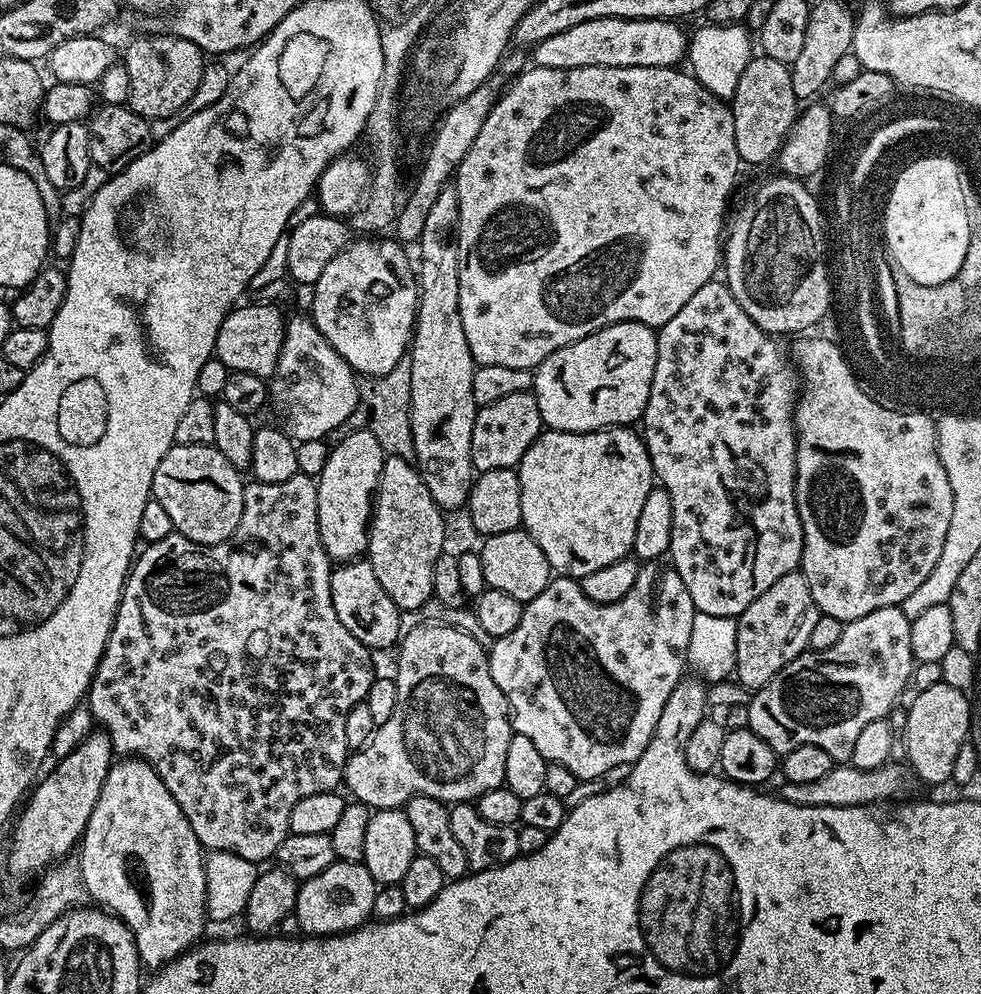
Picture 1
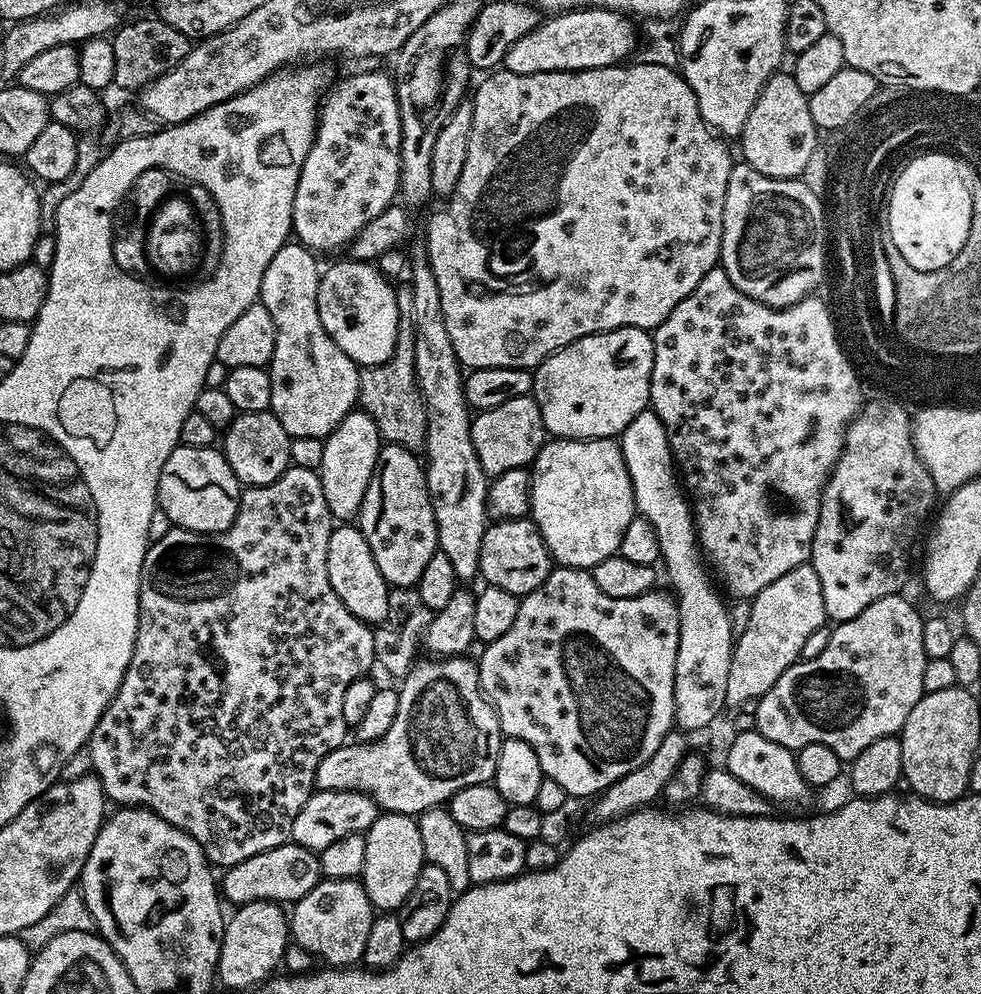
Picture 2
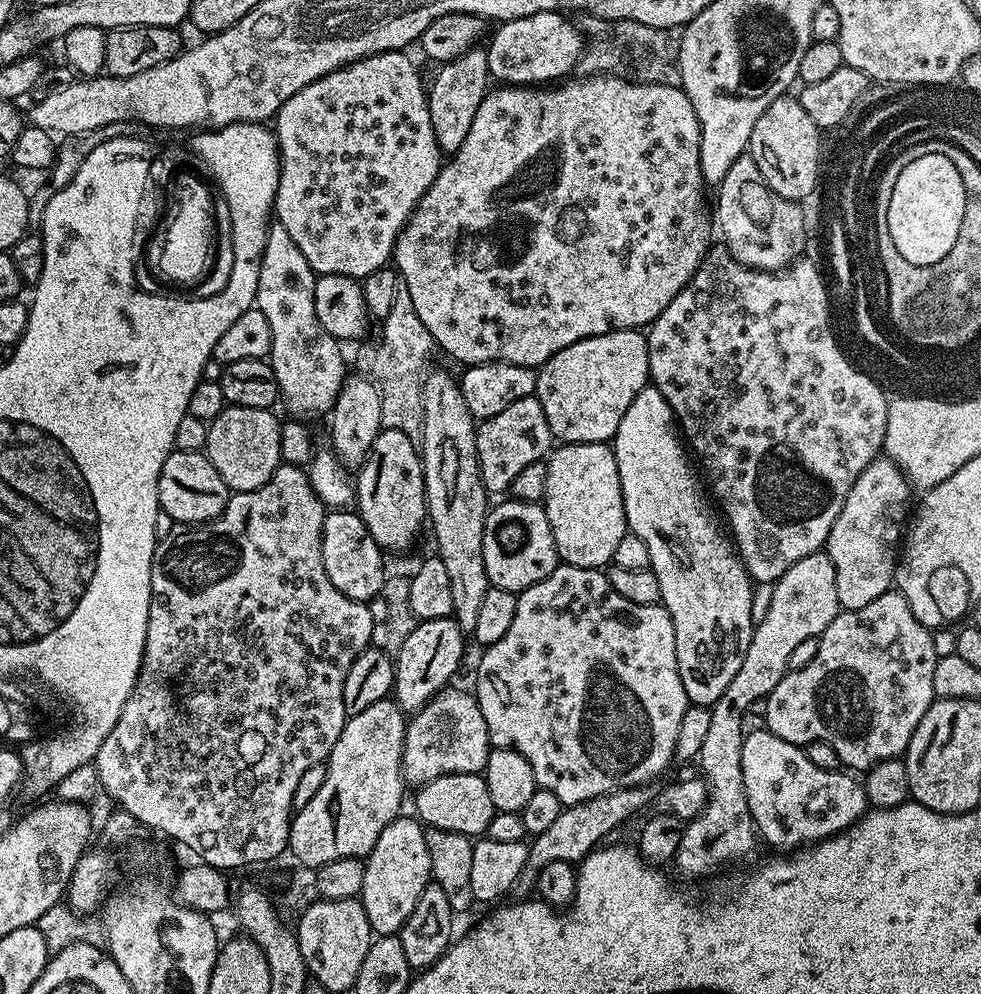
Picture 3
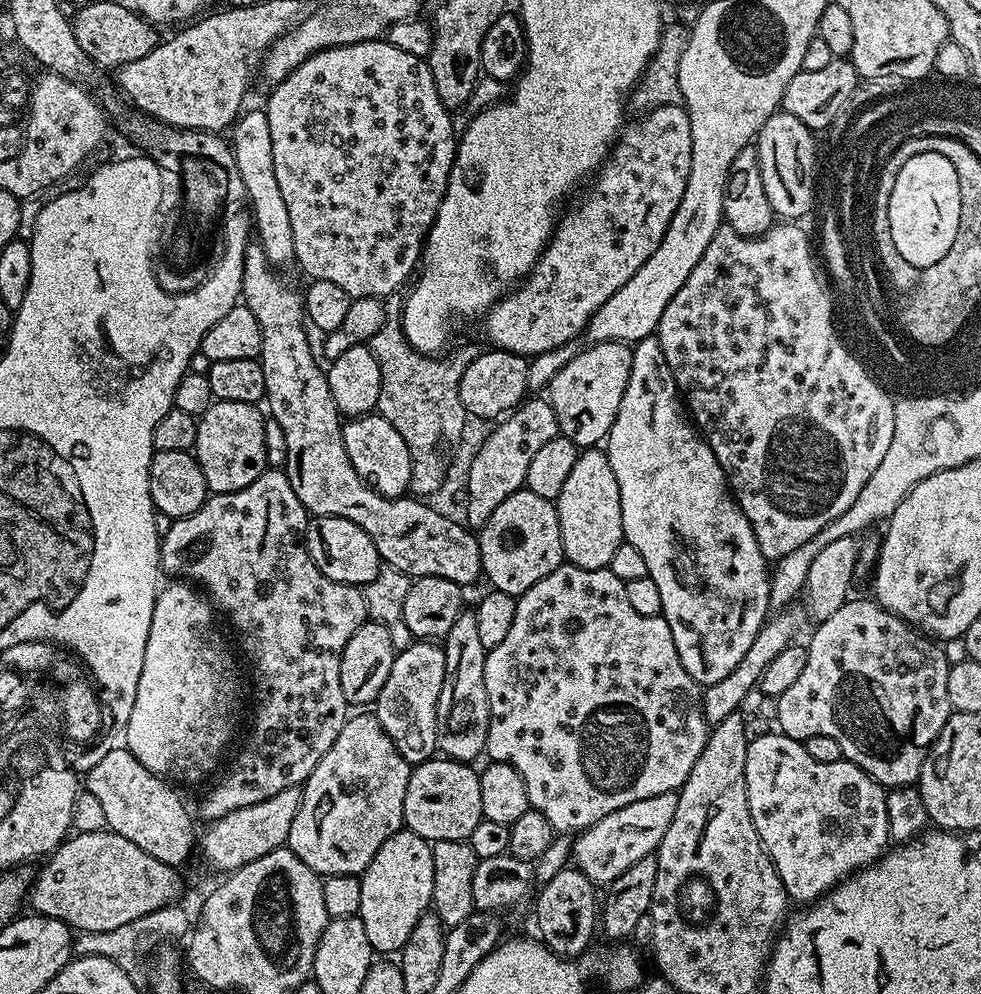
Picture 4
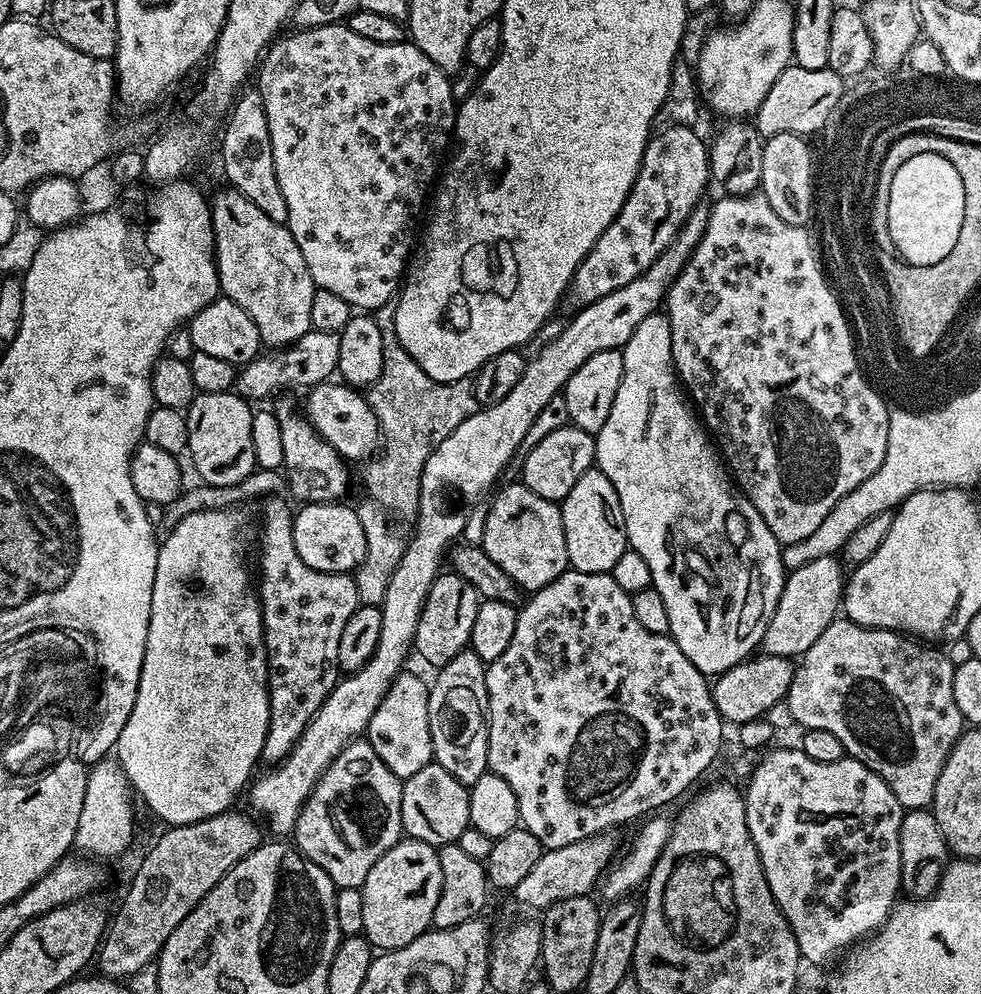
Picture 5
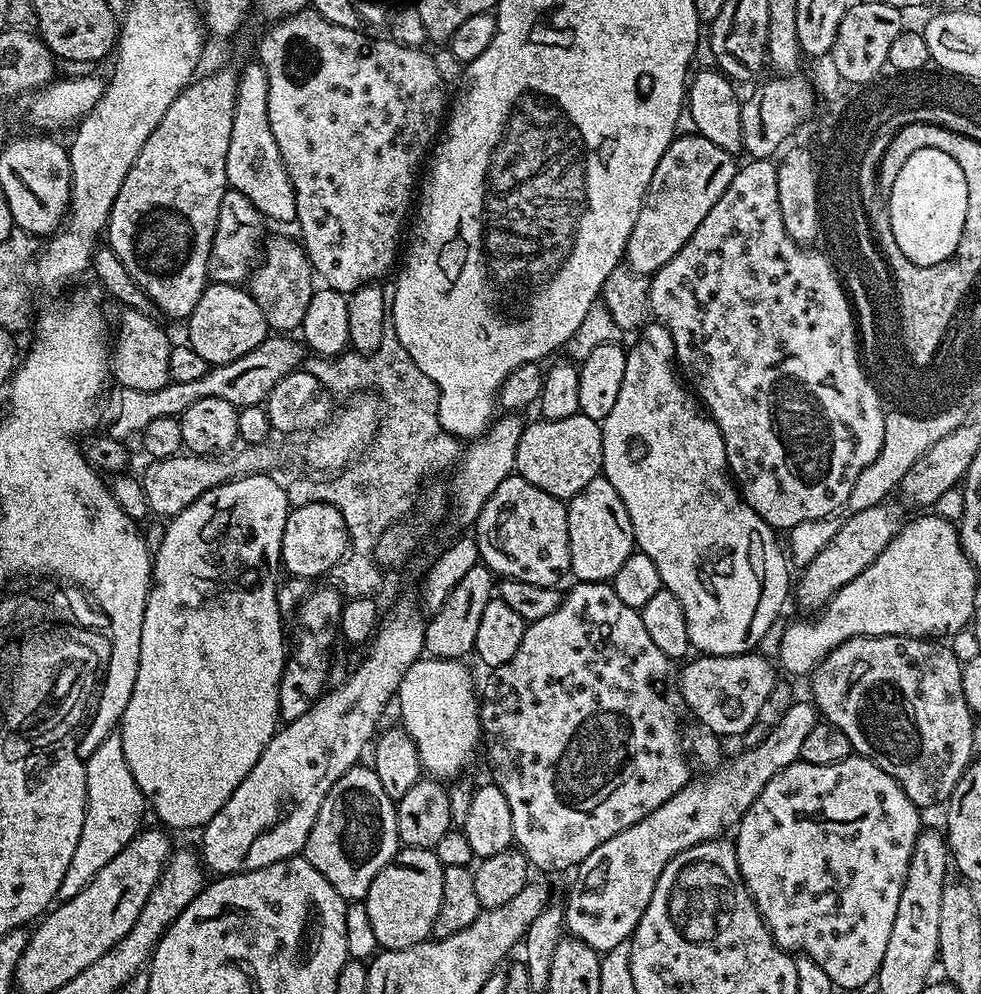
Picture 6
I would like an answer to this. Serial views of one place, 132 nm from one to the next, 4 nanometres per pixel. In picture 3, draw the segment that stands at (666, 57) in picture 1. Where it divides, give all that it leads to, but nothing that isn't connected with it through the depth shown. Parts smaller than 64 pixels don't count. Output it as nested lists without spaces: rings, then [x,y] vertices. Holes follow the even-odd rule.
[[[557,10],[503,21],[486,44],[489,77],[504,86],[544,86],[567,77],[584,52],[586,40],[577,25],[563,15],[567,16]]]

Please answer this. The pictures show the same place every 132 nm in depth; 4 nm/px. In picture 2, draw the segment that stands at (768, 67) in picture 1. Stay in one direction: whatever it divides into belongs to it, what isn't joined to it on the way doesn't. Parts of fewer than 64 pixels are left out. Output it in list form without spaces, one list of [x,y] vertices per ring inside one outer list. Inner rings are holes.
[[[787,71],[773,74],[766,86],[762,86],[754,102],[754,110],[750,110],[750,118],[746,118],[746,126],[739,134],[738,143],[744,151],[743,163],[770,178],[795,180],[803,177],[812,160],[818,135],[814,118],[810,118],[808,98],[807,94],[798,90],[798,82],[794,82]]]

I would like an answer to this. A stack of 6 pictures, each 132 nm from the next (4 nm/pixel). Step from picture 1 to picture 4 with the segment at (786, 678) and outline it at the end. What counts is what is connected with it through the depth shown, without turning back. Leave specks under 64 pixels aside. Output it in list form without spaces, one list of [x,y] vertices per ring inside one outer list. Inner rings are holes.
[[[868,598],[868,600],[849,599],[847,604],[834,610],[834,614],[830,614],[830,618],[819,621],[815,627],[816,633],[813,634],[812,641],[807,641],[806,644],[808,649],[806,666],[803,668],[801,676],[790,685],[790,690],[786,690],[786,694],[778,697],[775,723],[778,725],[779,731],[783,735],[801,742],[814,738],[814,734],[826,734],[826,738],[834,738],[834,742],[838,742],[838,746],[842,746],[843,759],[849,760],[851,764],[857,764],[866,775],[874,777],[885,789],[907,788],[915,785],[920,779],[922,762],[926,762],[928,757],[928,749],[938,738],[942,726],[946,726],[949,716],[954,711],[950,698],[946,694],[946,678],[950,665],[941,645],[935,639],[929,638],[925,633],[907,624],[901,616],[887,612],[881,604],[877,604],[872,598]]]

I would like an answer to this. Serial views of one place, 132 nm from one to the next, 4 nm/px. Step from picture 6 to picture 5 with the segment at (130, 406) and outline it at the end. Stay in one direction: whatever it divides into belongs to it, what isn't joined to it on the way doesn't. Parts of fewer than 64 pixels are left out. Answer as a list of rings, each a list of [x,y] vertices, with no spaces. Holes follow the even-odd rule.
[[[310,331],[302,334],[292,344],[282,348],[265,351],[248,364],[243,365],[236,373],[234,390],[249,402],[257,402],[263,396],[275,397],[287,393],[288,388],[307,390],[316,384],[331,381],[337,375],[339,335],[335,332]]]

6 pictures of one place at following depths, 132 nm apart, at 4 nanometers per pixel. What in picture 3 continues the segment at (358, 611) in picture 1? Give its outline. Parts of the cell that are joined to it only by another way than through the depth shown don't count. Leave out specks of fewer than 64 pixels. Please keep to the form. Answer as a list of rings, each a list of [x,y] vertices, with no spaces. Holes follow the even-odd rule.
[[[337,509],[329,511],[325,515],[322,538],[322,562],[326,566],[326,574],[330,578],[330,582],[334,582],[334,586],[338,586],[338,590],[342,590],[342,594],[346,594],[346,598],[365,602],[371,602],[375,598],[378,590],[382,590],[386,579],[384,556],[385,553],[374,542],[373,536],[366,528],[364,520],[361,519],[357,511]]]

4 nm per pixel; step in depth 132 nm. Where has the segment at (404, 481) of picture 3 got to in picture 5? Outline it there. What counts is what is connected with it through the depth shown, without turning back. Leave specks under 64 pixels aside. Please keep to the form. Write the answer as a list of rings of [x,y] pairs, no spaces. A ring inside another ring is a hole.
[[[325,382],[307,389],[305,396],[308,397],[305,398],[304,404],[302,400],[304,415],[308,417],[316,433],[326,438],[326,442],[330,442],[330,446],[334,446],[334,450],[338,450],[338,454],[343,456],[345,461],[367,461],[381,447],[382,437],[378,418],[363,391],[343,382]]]

